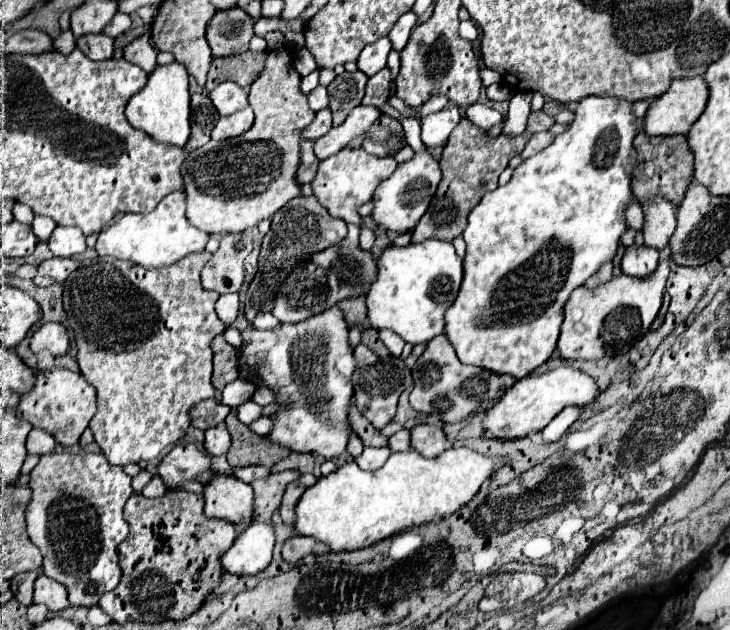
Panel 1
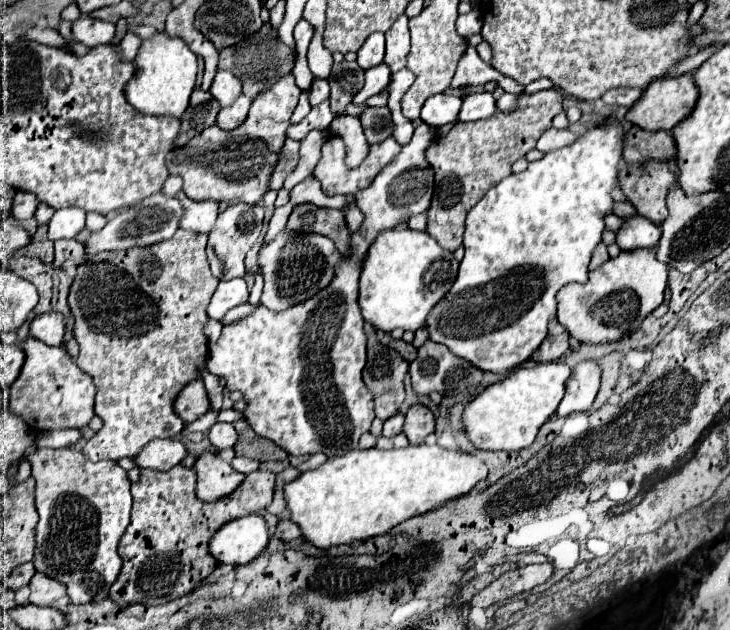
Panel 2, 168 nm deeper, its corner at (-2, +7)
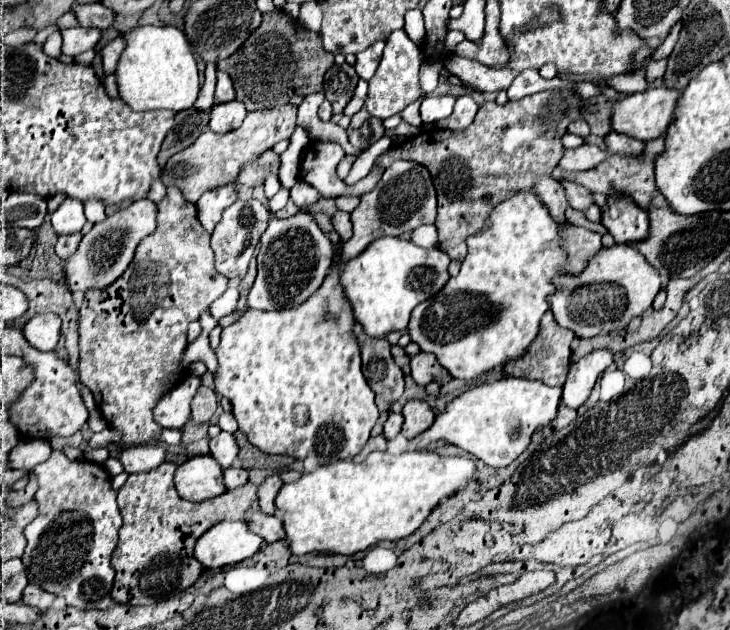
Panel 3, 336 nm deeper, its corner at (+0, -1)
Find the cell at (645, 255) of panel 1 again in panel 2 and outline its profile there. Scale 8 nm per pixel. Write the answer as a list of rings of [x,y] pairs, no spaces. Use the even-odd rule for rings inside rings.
[[[641,216],[625,220],[623,228],[617,232],[617,244],[625,252],[633,252],[639,248],[655,248],[659,244],[661,230],[659,226],[643,220]]]

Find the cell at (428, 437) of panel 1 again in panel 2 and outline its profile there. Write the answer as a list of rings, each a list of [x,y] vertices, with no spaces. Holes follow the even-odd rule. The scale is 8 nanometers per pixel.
[[[415,404],[405,414],[405,436],[409,444],[423,444],[429,434],[435,432],[435,416],[429,408]]]

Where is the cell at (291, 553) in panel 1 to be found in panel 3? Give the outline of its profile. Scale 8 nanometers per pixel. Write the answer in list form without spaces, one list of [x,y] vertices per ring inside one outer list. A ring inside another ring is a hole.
[[[253,512],[251,518],[247,520],[247,526],[251,532],[259,534],[267,544],[285,540],[285,530],[283,522],[275,514],[265,514],[265,512]]]

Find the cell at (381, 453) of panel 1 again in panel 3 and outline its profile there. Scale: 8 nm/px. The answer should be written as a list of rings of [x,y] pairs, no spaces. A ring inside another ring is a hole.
[[[501,378],[495,382],[485,382],[451,400],[447,408],[437,414],[427,432],[409,441],[407,449],[423,450],[429,442],[445,440],[471,452],[487,466],[509,466],[529,446],[533,432],[545,428],[555,418],[559,400],[561,388],[553,388],[537,380]]]

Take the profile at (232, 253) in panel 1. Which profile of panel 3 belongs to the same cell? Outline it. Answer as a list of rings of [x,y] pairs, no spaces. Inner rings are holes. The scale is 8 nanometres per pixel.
[[[237,200],[229,208],[225,208],[221,222],[217,224],[211,236],[211,248],[215,250],[215,268],[227,278],[243,278],[249,266],[249,260],[255,252],[255,246],[261,234],[267,228],[271,212],[259,200]]]

